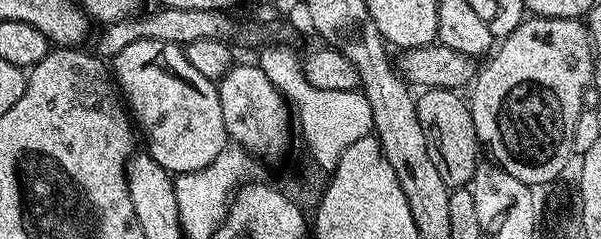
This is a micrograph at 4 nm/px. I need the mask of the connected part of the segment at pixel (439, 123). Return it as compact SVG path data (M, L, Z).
M426 89L417 94L414 102L418 122L424 127L428 159L432 159L440 179L444 179L451 190L469 186L480 164L480 142L467 98L462 95L453 89Z

